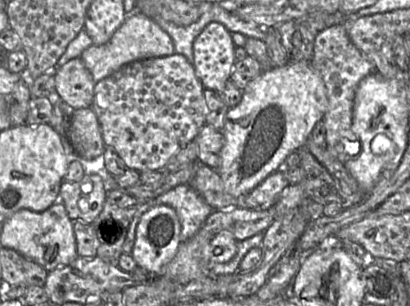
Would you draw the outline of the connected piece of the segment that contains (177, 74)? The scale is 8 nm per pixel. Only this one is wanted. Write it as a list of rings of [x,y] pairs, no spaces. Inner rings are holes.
[[[181,54],[134,61],[98,81],[91,108],[106,146],[113,147],[128,168],[162,170],[191,142],[206,118],[205,88]]]

